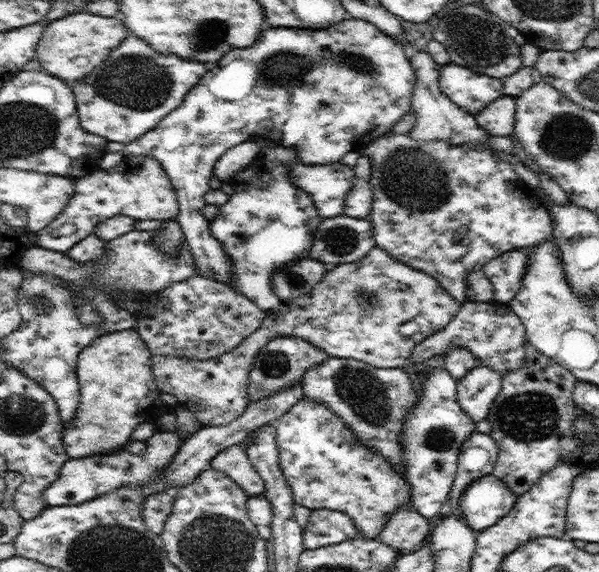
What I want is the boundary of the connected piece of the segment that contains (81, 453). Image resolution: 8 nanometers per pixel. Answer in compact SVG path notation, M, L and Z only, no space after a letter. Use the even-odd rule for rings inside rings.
M135 328L110 332L97 336L91 344L78 354L77 376L80 388L80 405L75 420L64 426L62 441L69 459L85 458L110 452L114 448L127 445L137 426L154 423L168 409L160 397L160 392L152 372L152 354L145 341L137 334Z

